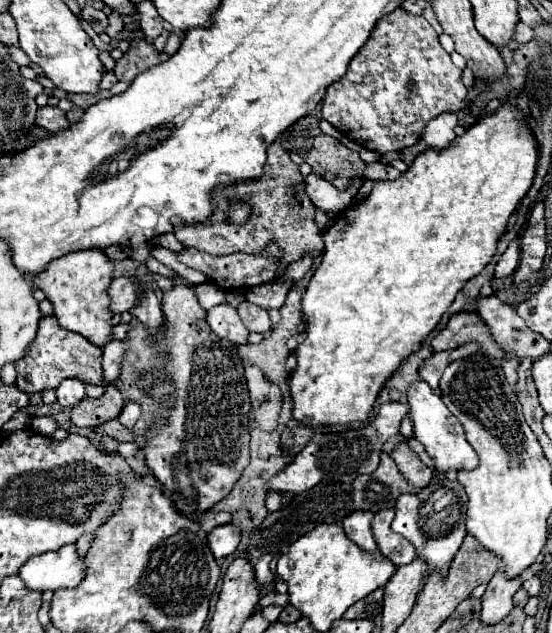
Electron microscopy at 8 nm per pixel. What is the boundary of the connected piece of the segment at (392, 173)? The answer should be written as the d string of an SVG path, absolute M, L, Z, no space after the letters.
M371 163L365 167L363 177L371 179L371 181L383 181L383 179L397 179L401 173L397 169L393 169L391 165L385 163Z

